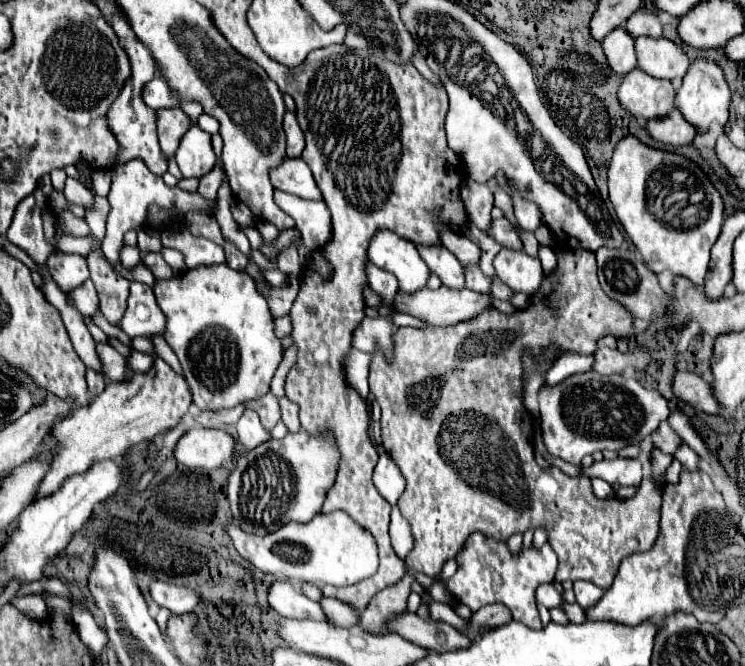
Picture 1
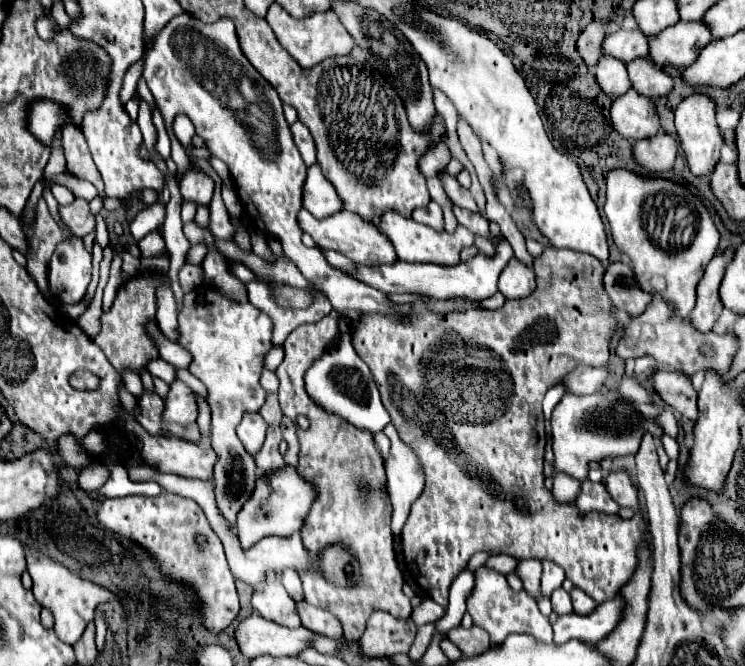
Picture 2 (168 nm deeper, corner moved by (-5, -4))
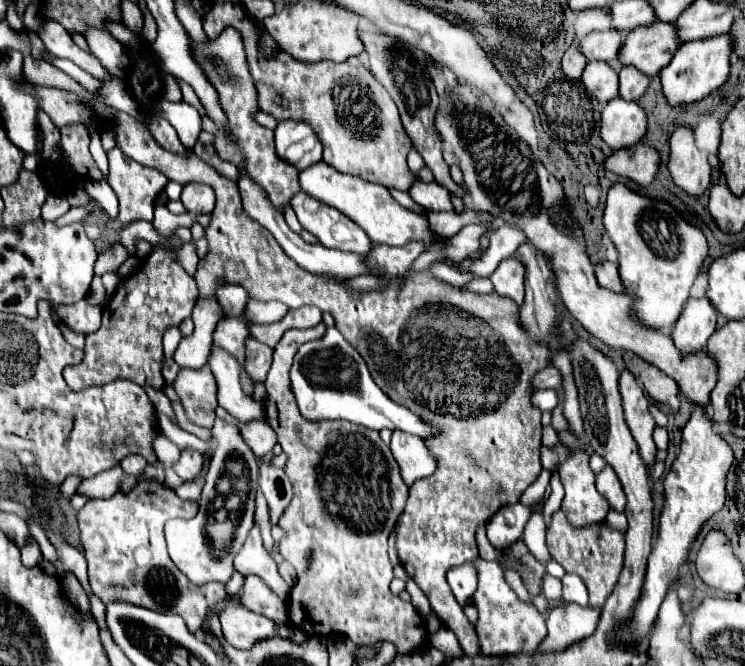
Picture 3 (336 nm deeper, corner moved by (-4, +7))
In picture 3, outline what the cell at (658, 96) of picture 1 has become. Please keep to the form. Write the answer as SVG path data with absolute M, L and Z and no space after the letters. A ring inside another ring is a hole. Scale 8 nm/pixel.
M621 97L605 103L601 111L599 135L613 151L637 145L643 139L645 131L647 117L637 103L621 101Z

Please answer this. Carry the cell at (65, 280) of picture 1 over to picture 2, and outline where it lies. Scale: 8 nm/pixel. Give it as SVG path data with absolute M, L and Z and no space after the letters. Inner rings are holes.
M82 238L62 240L54 250L48 282L52 294L64 304L78 304L92 278L92 256L84 248Z

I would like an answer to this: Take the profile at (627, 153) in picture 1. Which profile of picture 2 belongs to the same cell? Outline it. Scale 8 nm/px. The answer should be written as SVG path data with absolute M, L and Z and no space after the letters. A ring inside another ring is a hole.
M628 168L610 170L606 180L608 180L608 192L606 192L604 214L610 220L614 244L620 248L620 252L630 256L632 268L634 268L634 274L636 274L636 280L640 282L640 286L646 288L646 292L652 292L652 294L662 292L662 296L678 308L678 314L688 318L690 312L694 310L694 304L696 304L696 286L702 280L704 268L712 260L712 256L716 254L716 248L718 248L718 242L720 242L720 232L714 224L713 213L697 198L690 201L690 209L692 212L697 211L700 217L698 232L694 236L694 242L688 248L674 254L674 252L662 250L662 248L652 244L648 232L642 226L641 214L644 196L658 195L661 192L666 196L666 193L671 192L671 189L677 190L678 184L674 180L668 180L668 178L642 176L642 174L628 170Z

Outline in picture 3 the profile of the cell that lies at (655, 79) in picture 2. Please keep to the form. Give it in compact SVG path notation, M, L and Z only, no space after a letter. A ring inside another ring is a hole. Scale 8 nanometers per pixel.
M625 67L619 71L619 95L625 101L637 101L647 91L647 85L649 85L649 77L637 73L637 69Z

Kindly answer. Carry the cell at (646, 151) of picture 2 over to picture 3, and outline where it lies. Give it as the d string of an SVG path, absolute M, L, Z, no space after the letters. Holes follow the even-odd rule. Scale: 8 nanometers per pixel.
M637 143L633 149L619 149L605 159L605 169L619 177L625 177L639 187L647 187L659 169L659 153L645 145Z

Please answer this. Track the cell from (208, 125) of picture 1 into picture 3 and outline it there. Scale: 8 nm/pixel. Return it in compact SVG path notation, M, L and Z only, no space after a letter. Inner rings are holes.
M161 97L155 101L155 111L175 127L183 147L193 149L193 145L199 139L199 133L203 131L201 129L201 115L197 113L197 109L185 101L171 103Z

